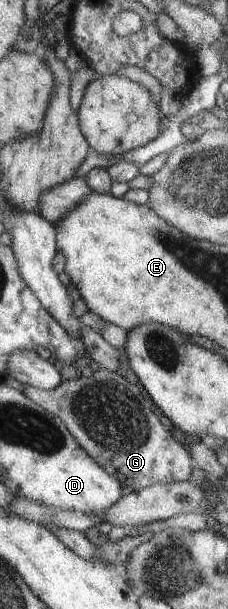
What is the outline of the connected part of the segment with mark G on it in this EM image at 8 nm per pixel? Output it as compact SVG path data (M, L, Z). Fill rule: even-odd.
M100 368L90 377L81 375L75 380L61 381L61 385L57 385L55 389L37 389L24 384L23 386L22 394L27 399L59 417L87 455L109 475L117 477L123 486L132 487L133 492L156 483L184 482L191 478L193 467L190 452L163 426L159 417L153 412L153 403L149 401L149 397L123 376Z

